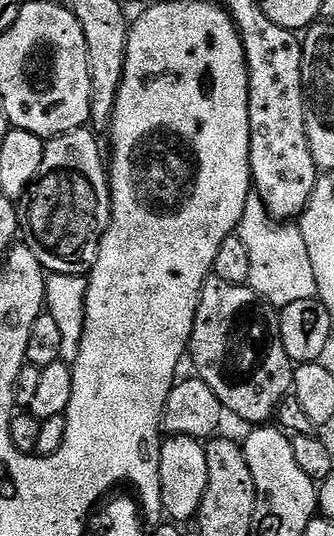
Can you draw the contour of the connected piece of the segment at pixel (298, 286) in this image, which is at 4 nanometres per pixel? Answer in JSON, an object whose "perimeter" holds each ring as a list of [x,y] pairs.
{"perimeter":[[[253,196],[246,200],[246,212],[242,212],[238,233],[242,244],[246,244],[246,253],[250,256],[247,285],[269,307],[283,308],[298,300],[316,297],[318,280],[314,280],[310,252],[306,252],[306,240],[302,240],[299,225],[285,224],[271,218],[262,200]]]}

